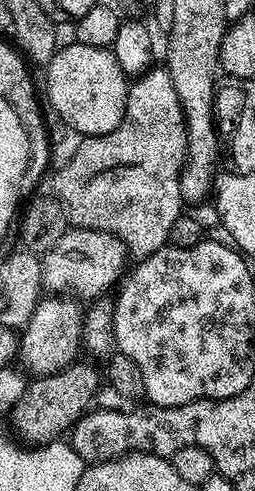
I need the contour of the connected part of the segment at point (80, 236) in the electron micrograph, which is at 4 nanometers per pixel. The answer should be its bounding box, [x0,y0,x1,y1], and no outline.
[40,227,128,302]

